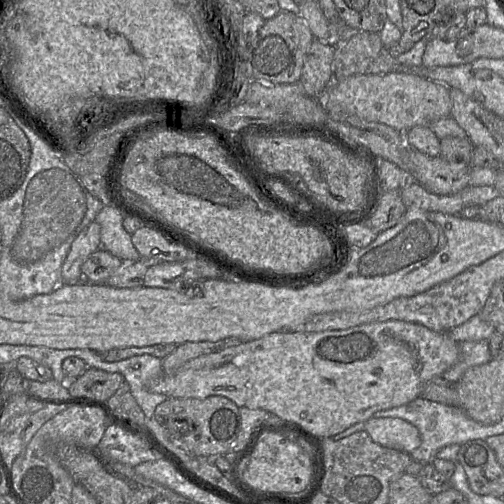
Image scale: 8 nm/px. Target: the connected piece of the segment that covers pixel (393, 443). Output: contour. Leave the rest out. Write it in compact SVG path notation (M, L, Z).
M371 417L365 430L375 443L409 454L421 445L417 427L400 418Z

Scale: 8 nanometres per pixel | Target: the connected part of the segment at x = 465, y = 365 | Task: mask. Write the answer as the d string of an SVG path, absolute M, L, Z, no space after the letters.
M464 341L459 343L459 359L442 374L442 378L458 383L471 367L479 366L492 359L489 341Z

